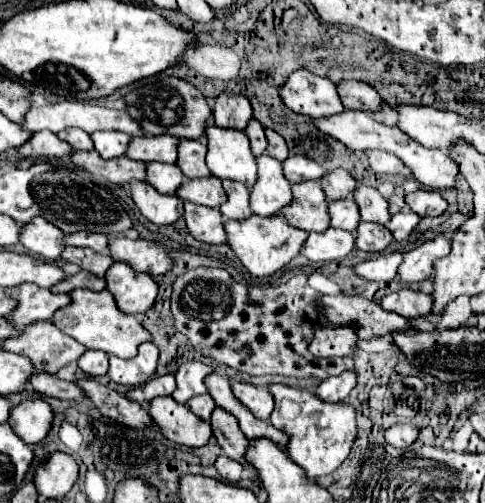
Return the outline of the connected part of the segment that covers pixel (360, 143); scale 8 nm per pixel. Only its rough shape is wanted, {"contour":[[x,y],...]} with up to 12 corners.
{"contour":[[368,112],[314,120],[350,150],[398,156],[432,190],[456,186],[446,152],[412,142]]}

